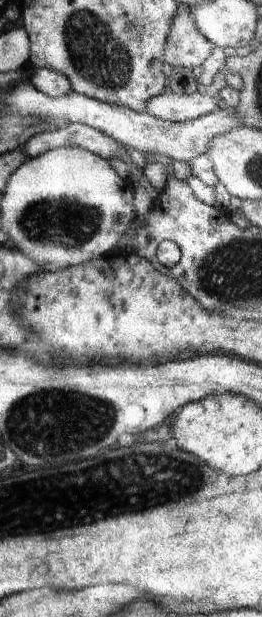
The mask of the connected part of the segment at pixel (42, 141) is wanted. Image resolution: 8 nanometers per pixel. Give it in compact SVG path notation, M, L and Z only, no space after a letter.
M67 123L52 130L45 130L30 138L20 147L31 157L39 157L48 150L61 147L81 147L100 154L101 158L120 158L122 144L108 134L83 123Z

